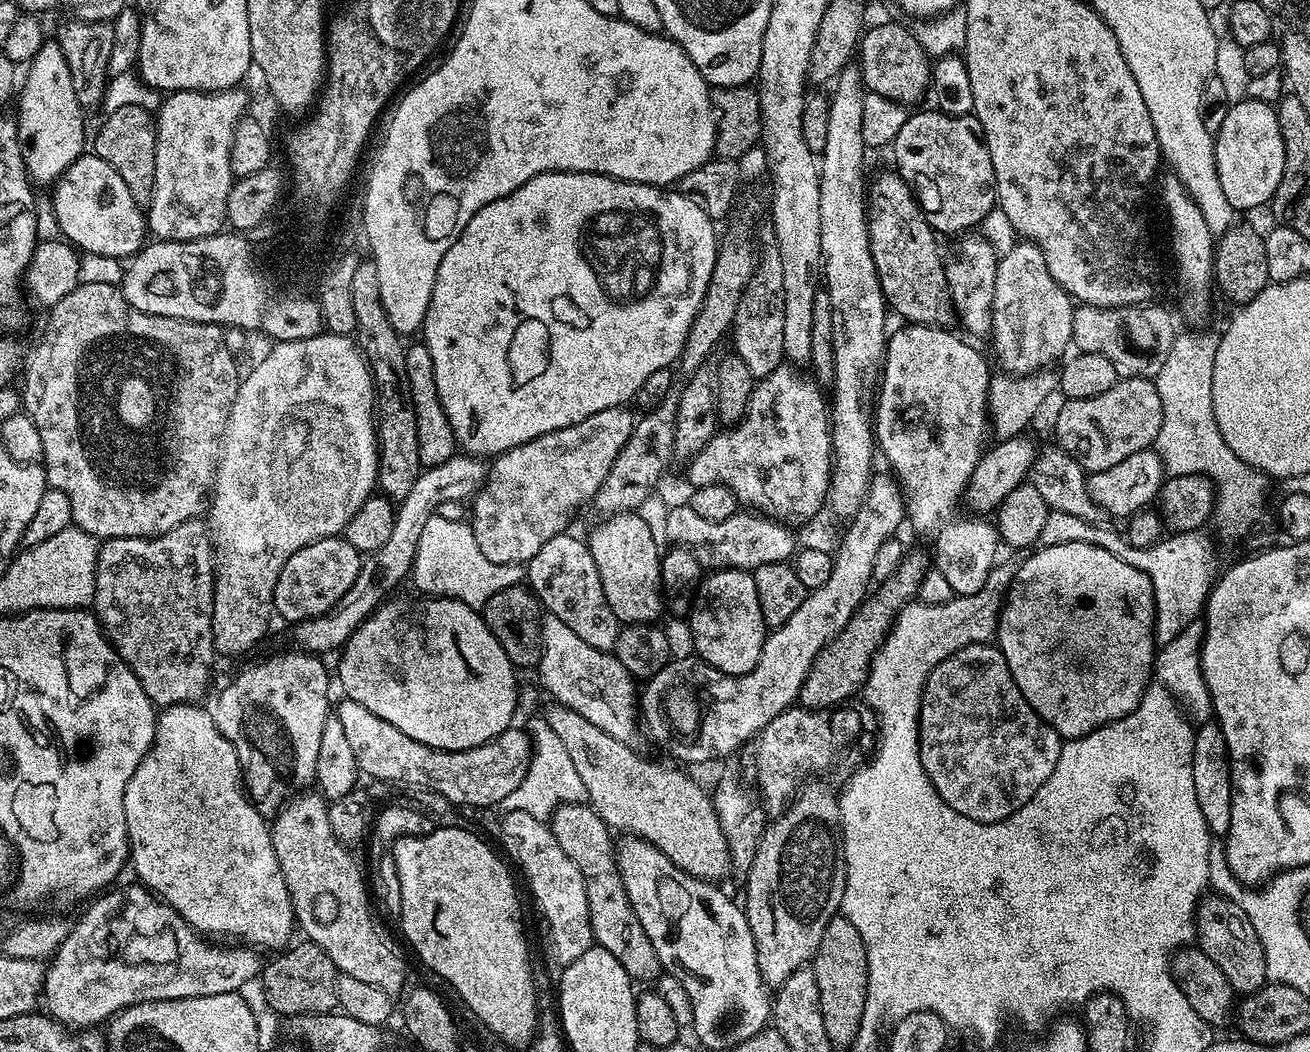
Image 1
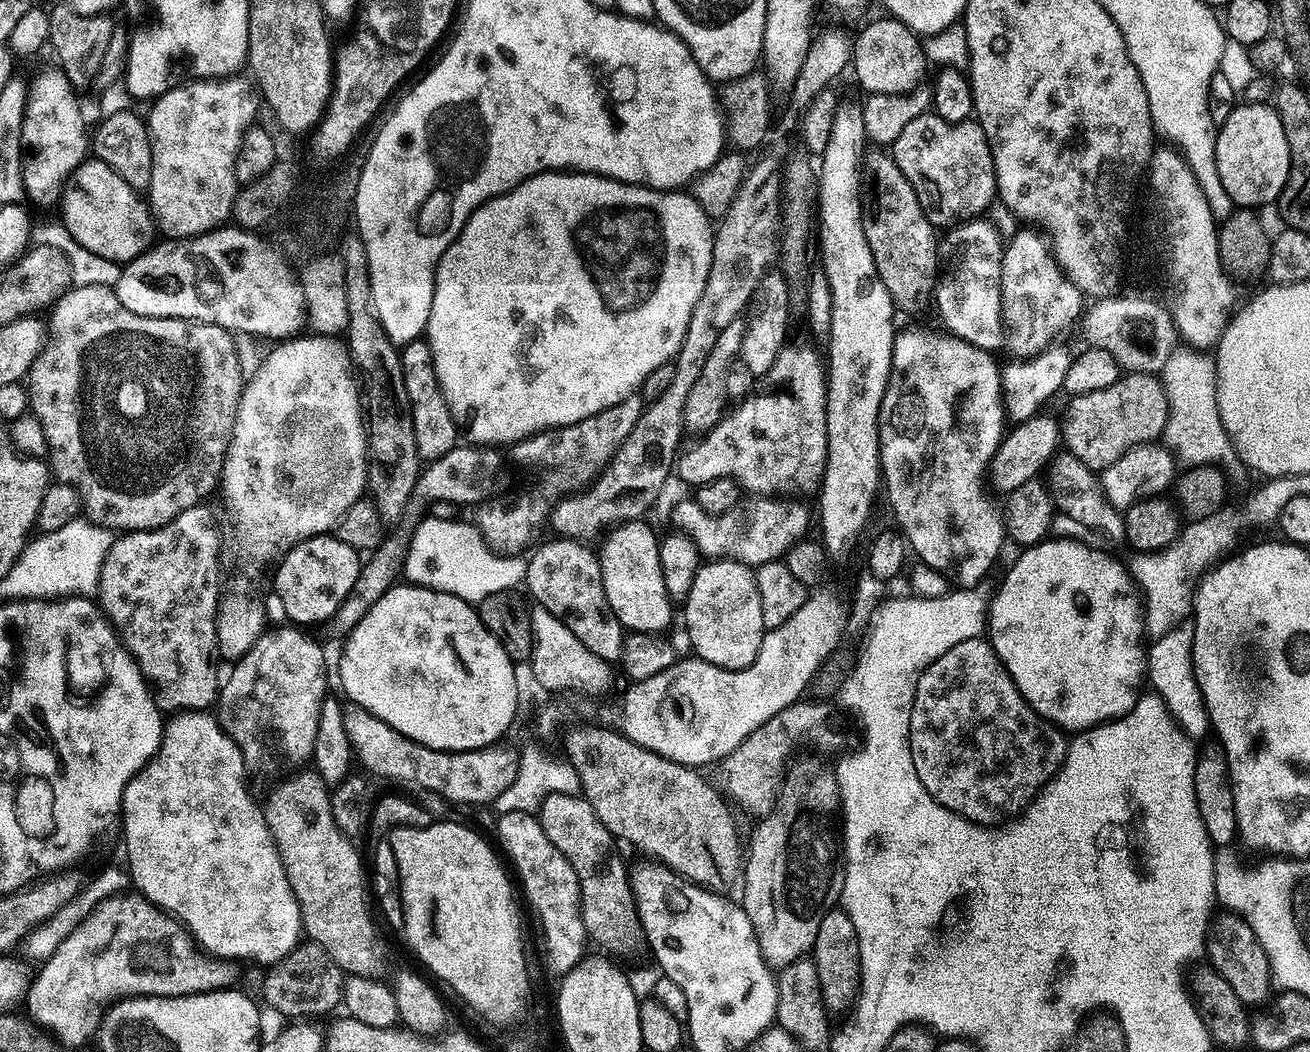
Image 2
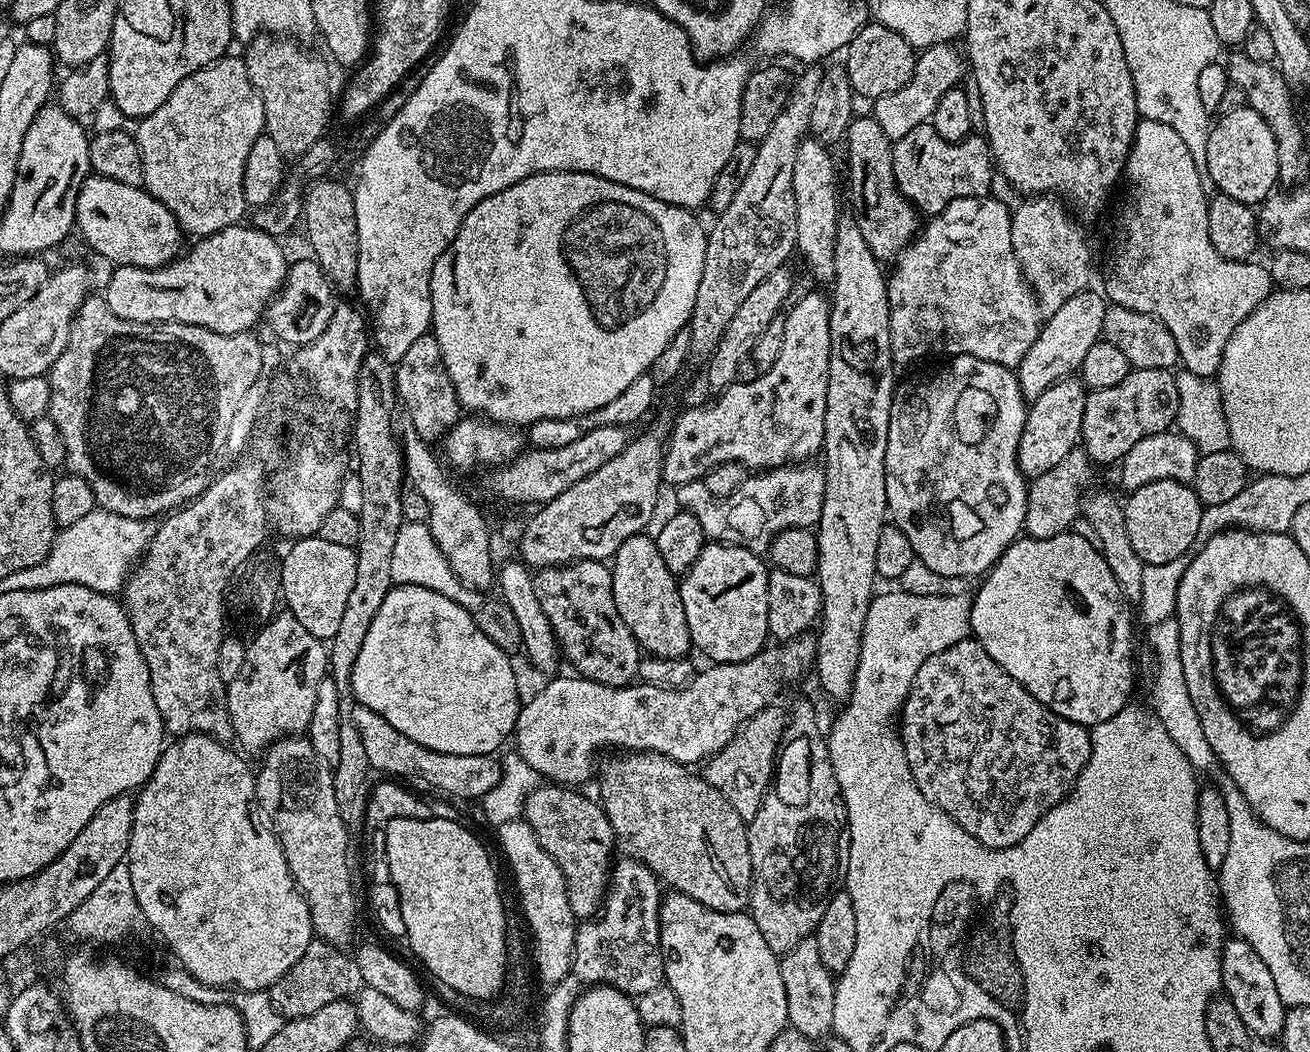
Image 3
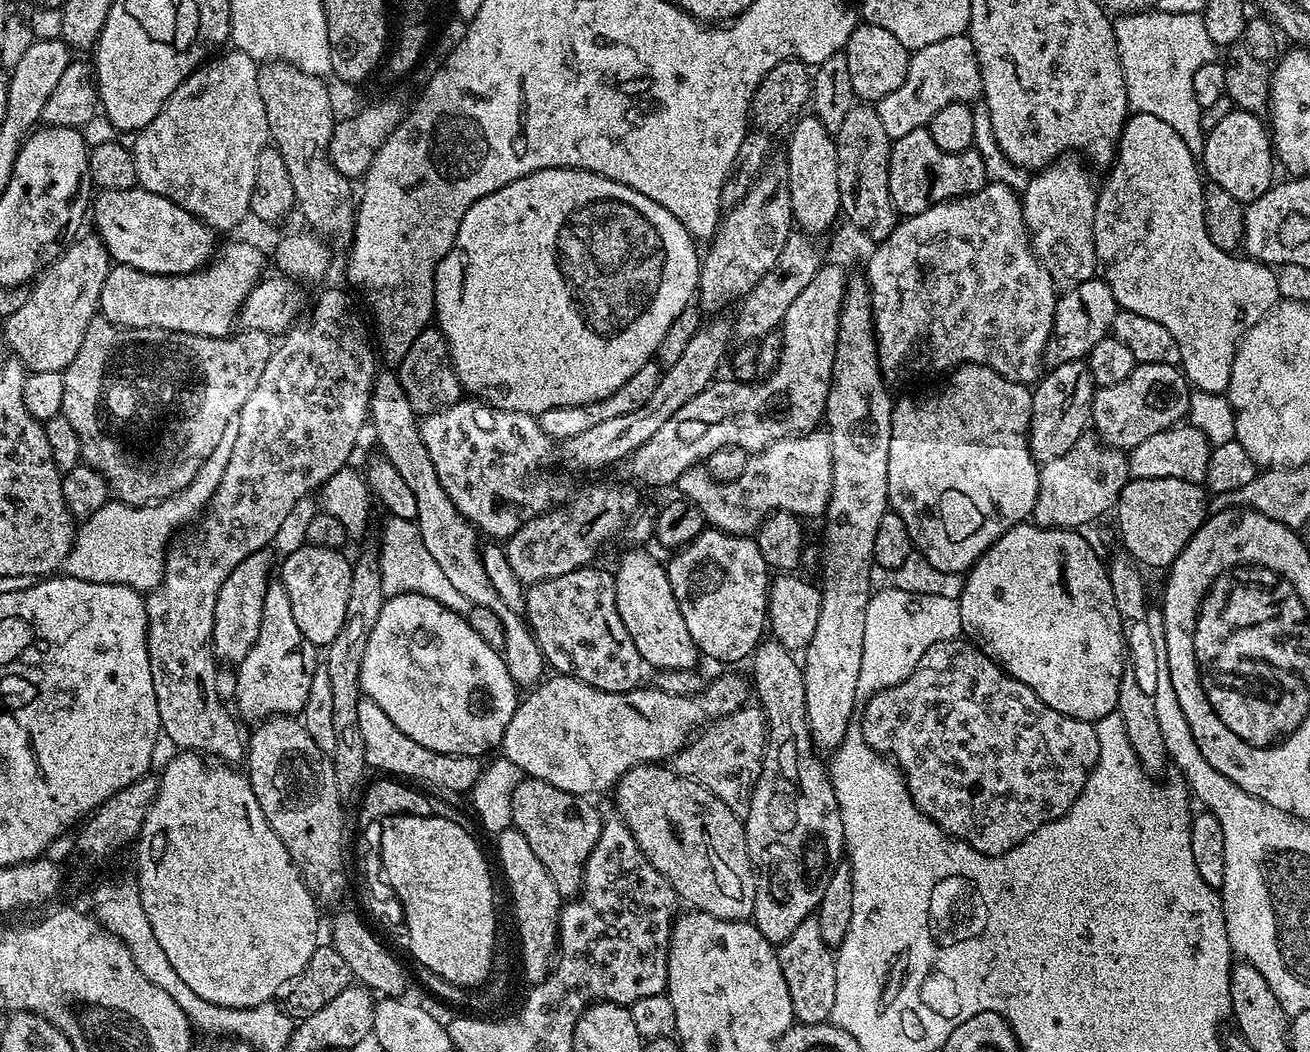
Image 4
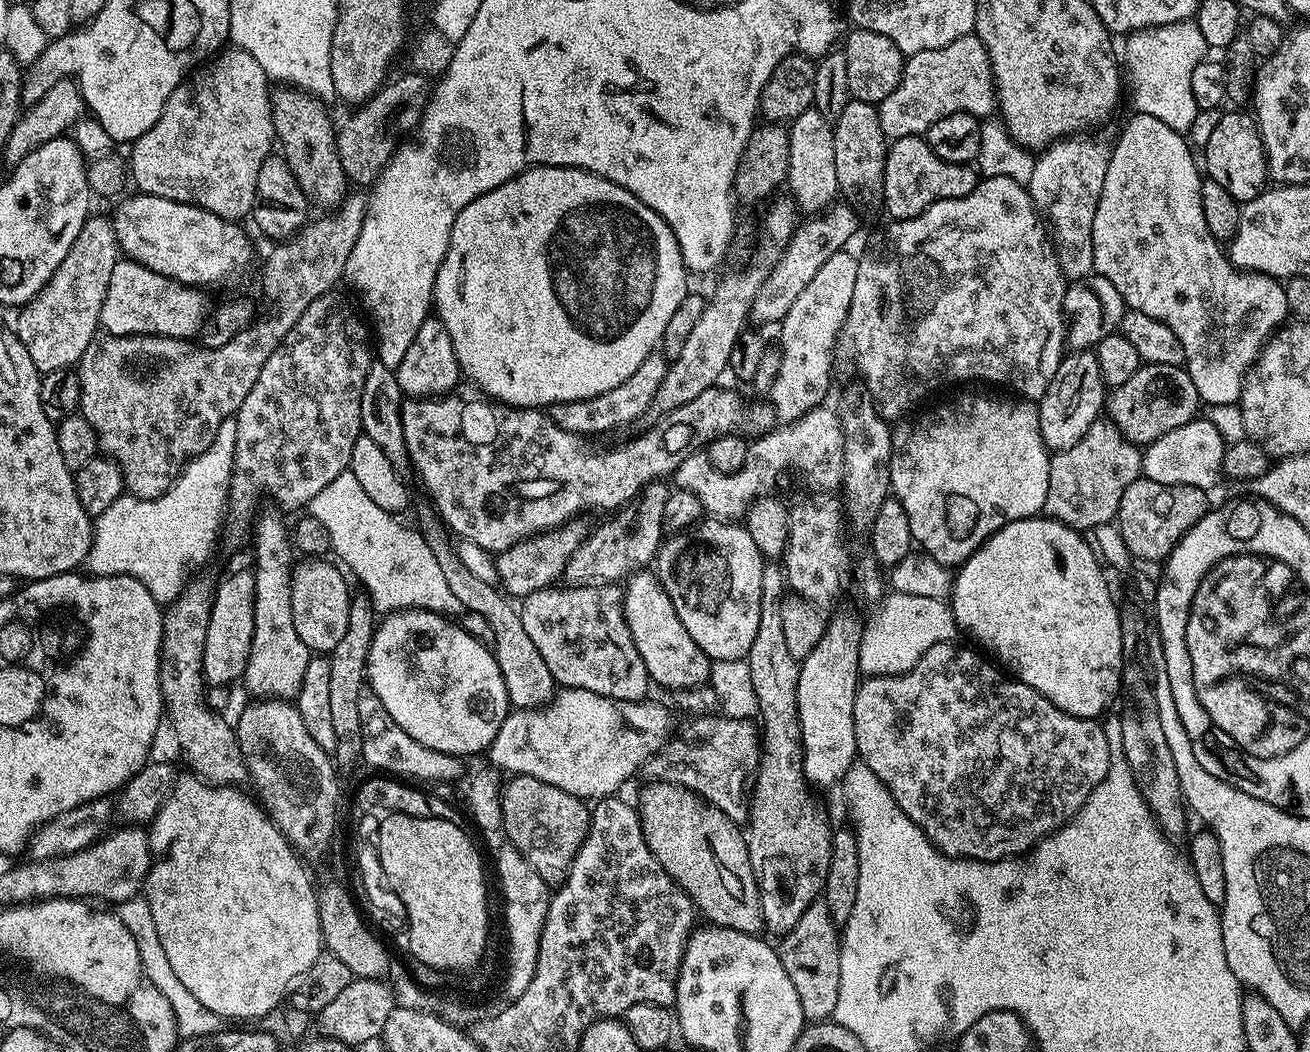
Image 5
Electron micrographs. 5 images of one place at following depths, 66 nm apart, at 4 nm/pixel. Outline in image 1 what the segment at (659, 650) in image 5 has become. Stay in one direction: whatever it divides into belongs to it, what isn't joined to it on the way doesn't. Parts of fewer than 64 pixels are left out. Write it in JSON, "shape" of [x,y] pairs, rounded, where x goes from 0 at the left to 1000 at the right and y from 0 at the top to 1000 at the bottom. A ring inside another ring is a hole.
{"shape":[[[488,486],[472,487],[469,490],[462,490],[458,499],[447,510],[453,538],[460,549],[460,561],[466,580],[473,589],[474,594],[497,594],[503,590],[504,578],[508,577],[504,558],[504,530],[505,521],[501,518],[498,502],[489,491]]]}

